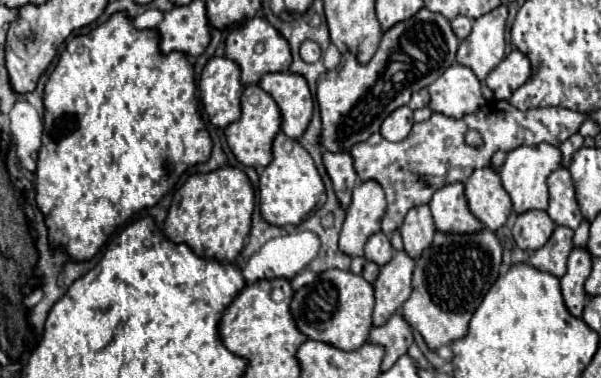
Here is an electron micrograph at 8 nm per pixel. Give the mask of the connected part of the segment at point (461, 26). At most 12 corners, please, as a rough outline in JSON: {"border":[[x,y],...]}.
{"border":[[456,17],[452,31],[460,41],[464,41],[472,31],[472,19]]}

